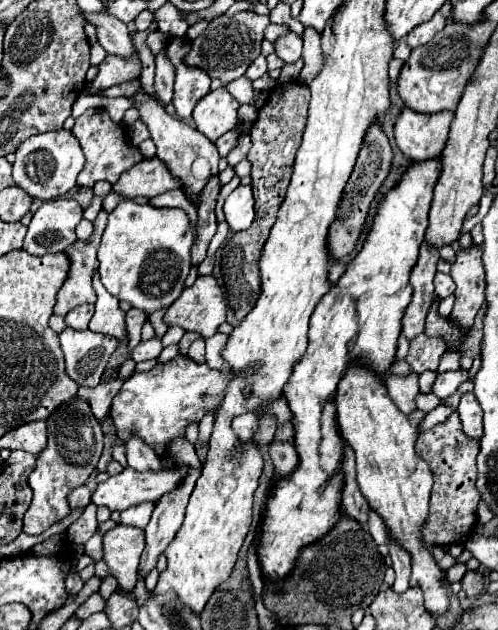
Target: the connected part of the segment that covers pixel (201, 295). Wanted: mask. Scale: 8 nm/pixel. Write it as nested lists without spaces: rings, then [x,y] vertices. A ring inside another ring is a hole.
[[[211,275],[197,277],[191,287],[185,287],[181,297],[165,311],[165,325],[179,325],[185,331],[195,331],[203,337],[217,333],[217,327],[225,321],[227,301],[221,287]]]

